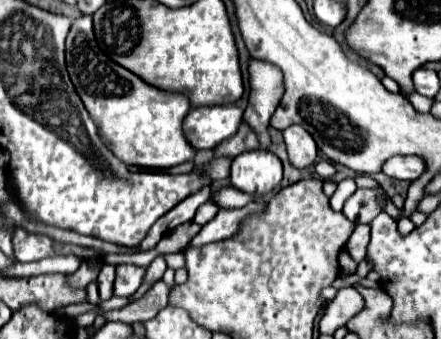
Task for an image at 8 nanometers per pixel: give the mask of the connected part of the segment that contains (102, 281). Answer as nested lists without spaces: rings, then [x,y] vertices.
[[[104,263],[100,269],[100,275],[96,279],[98,289],[100,289],[100,299],[110,299],[112,297],[112,283],[114,283],[114,265]]]

